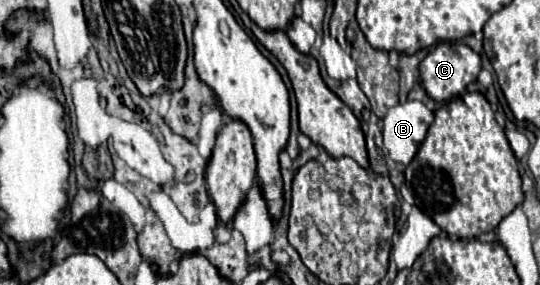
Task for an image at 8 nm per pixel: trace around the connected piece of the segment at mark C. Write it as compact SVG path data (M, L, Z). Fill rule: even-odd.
M439 42L419 64L421 84L435 102L447 102L455 96L461 96L467 84L471 84L477 78L479 70L481 70L479 54L461 42Z

